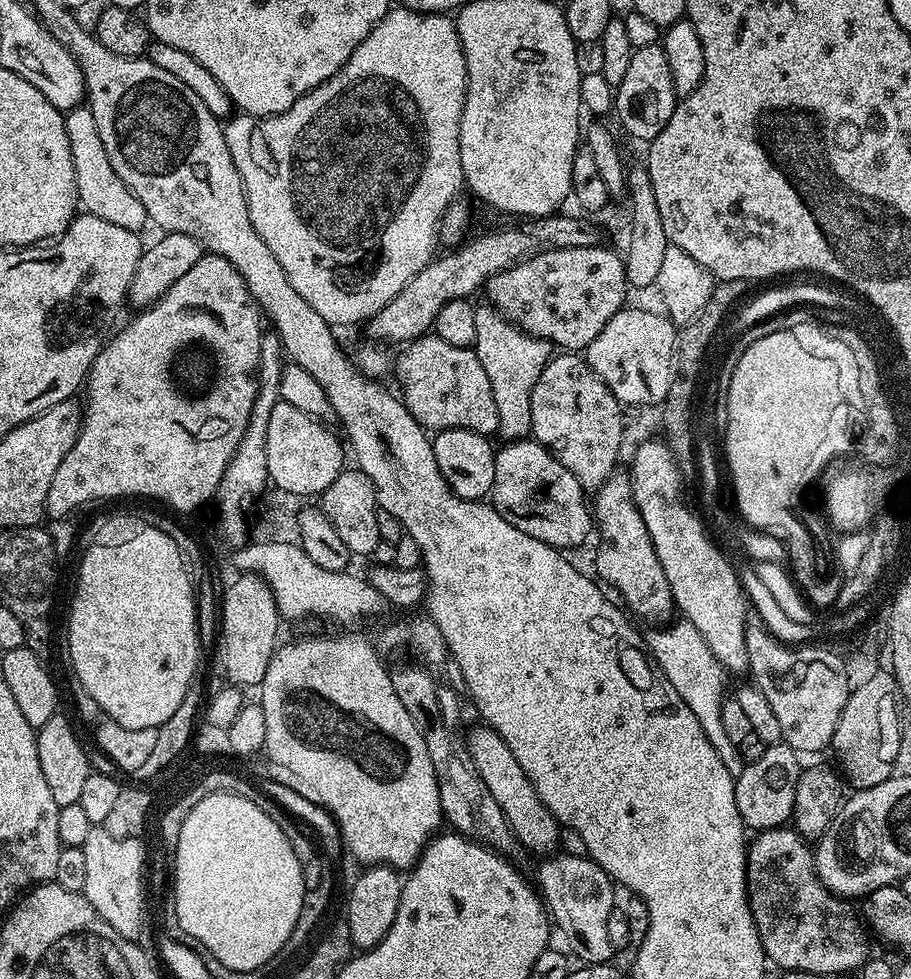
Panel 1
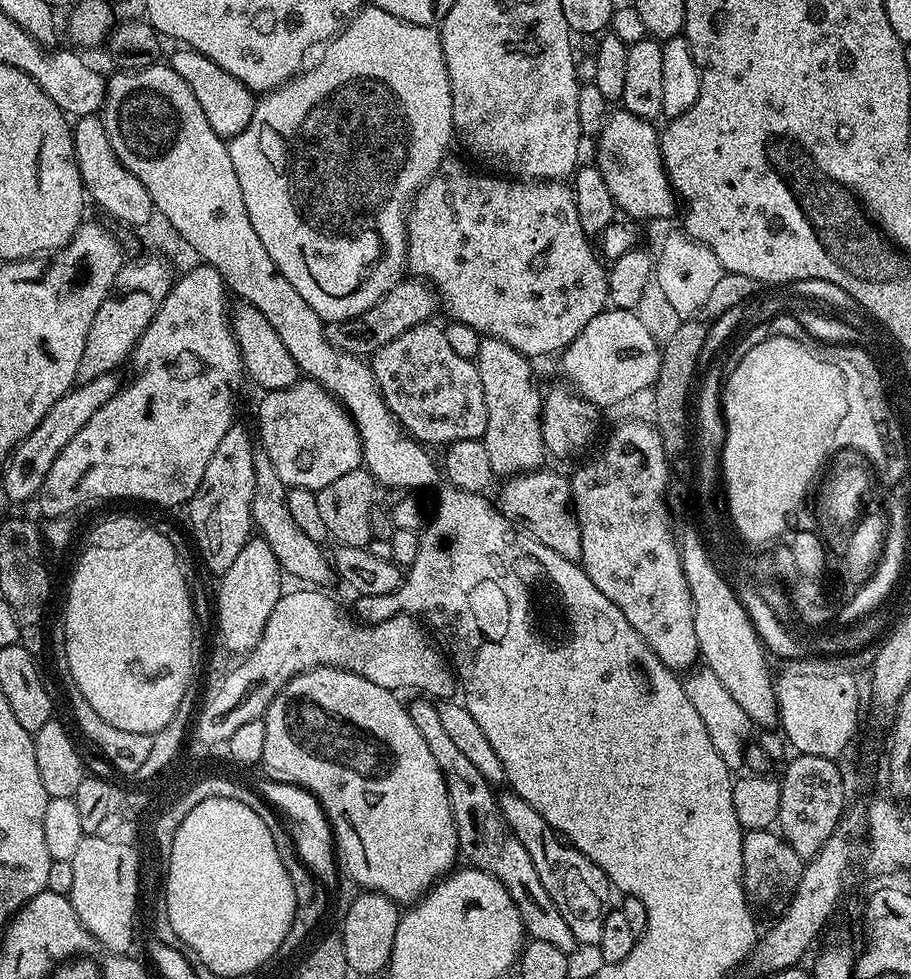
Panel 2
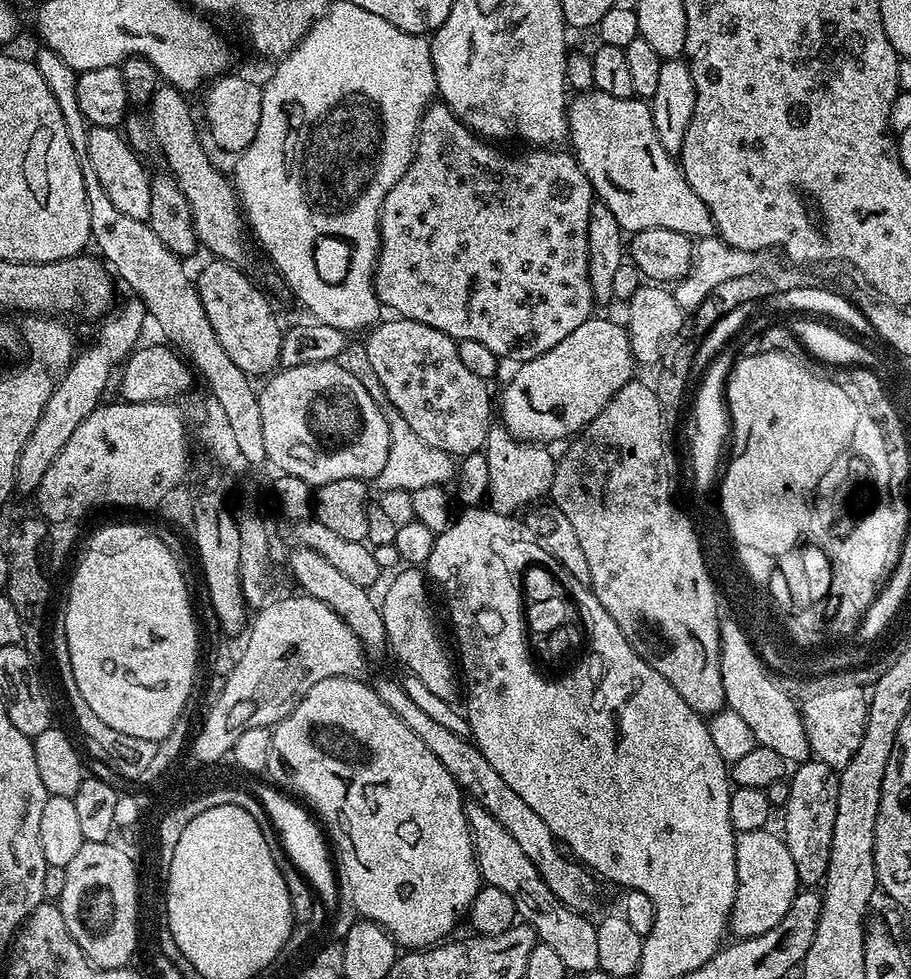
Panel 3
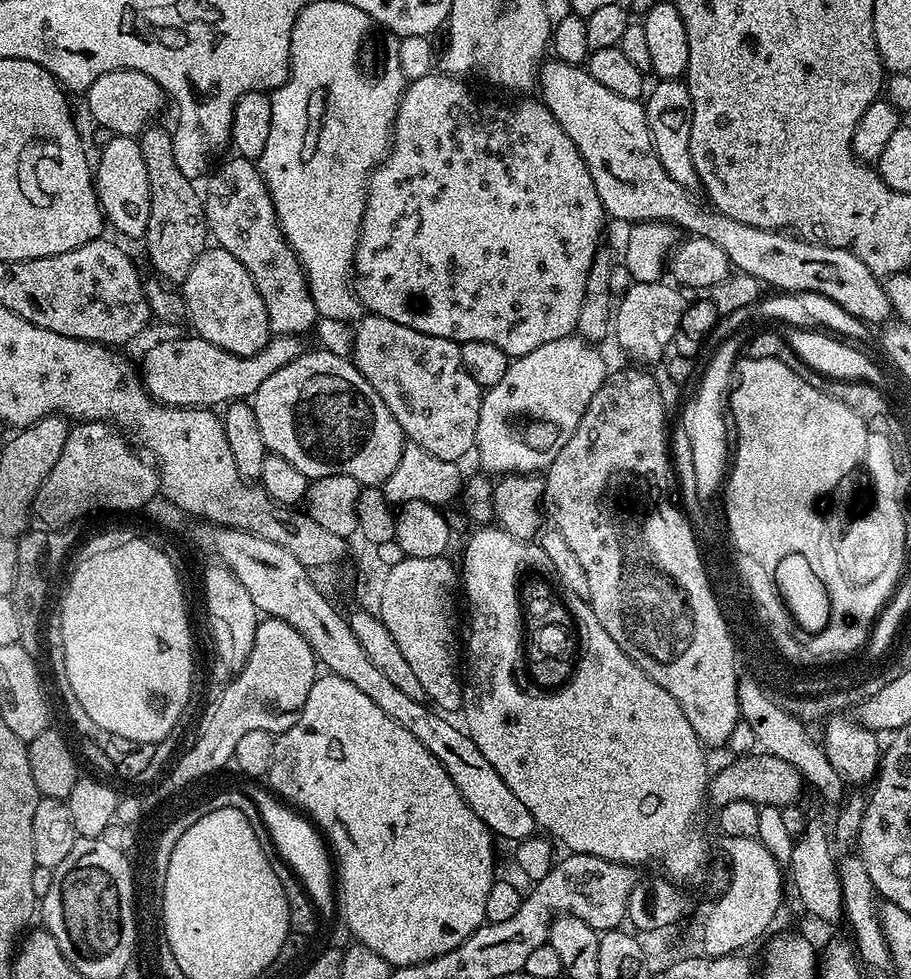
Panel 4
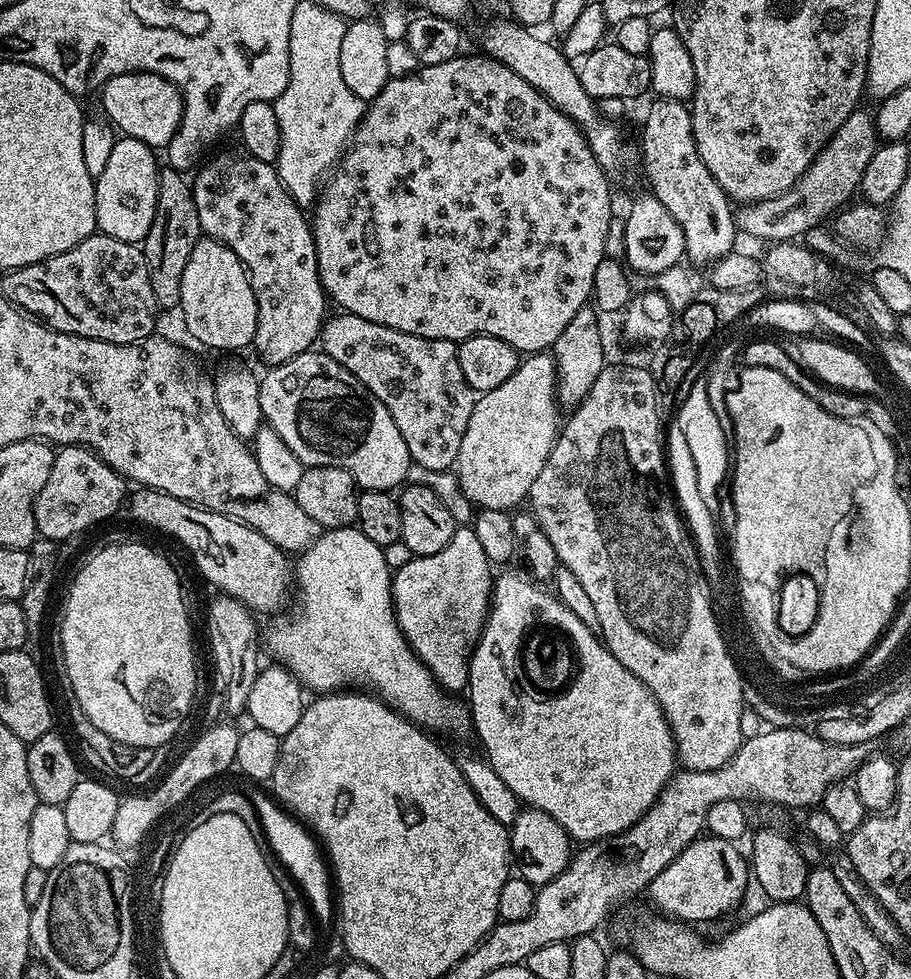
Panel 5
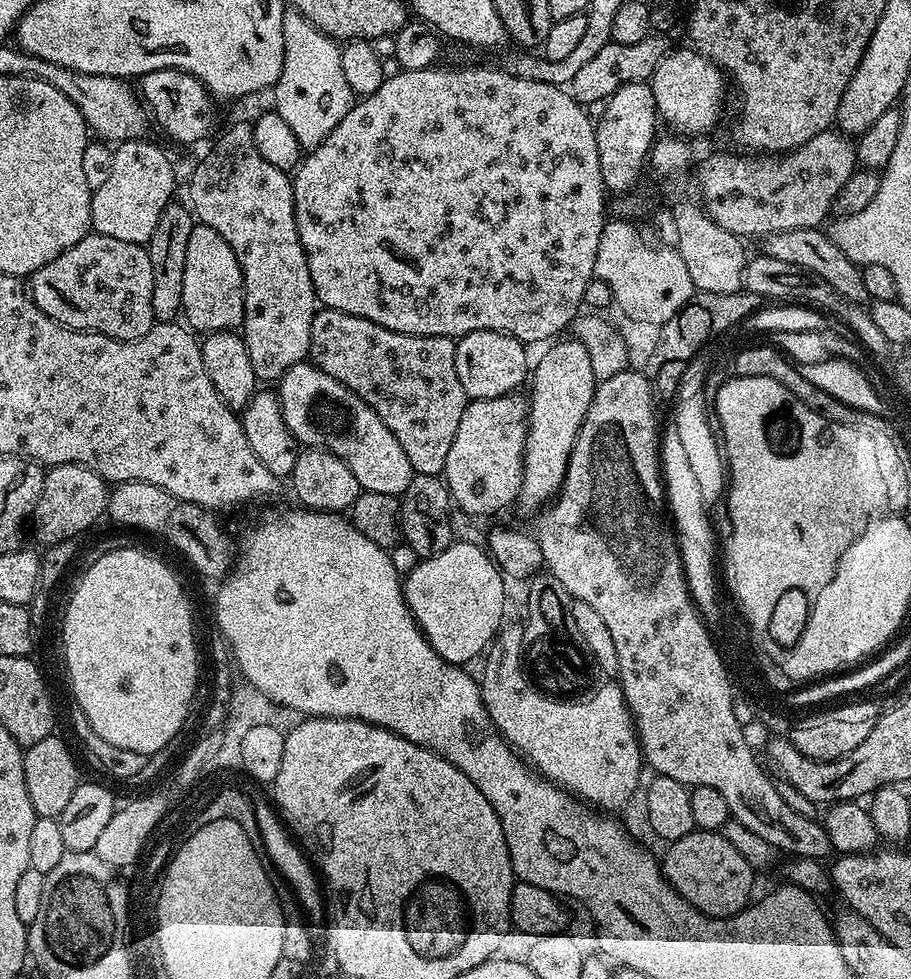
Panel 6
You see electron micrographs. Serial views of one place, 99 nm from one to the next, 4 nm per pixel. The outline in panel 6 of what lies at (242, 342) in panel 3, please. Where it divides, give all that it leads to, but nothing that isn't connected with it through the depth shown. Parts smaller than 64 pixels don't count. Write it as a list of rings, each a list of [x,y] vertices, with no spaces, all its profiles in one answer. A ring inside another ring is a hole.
[[[199,222],[193,223],[186,247],[181,309],[187,327],[200,334],[236,330],[244,323],[244,279],[238,258],[216,231]]]

